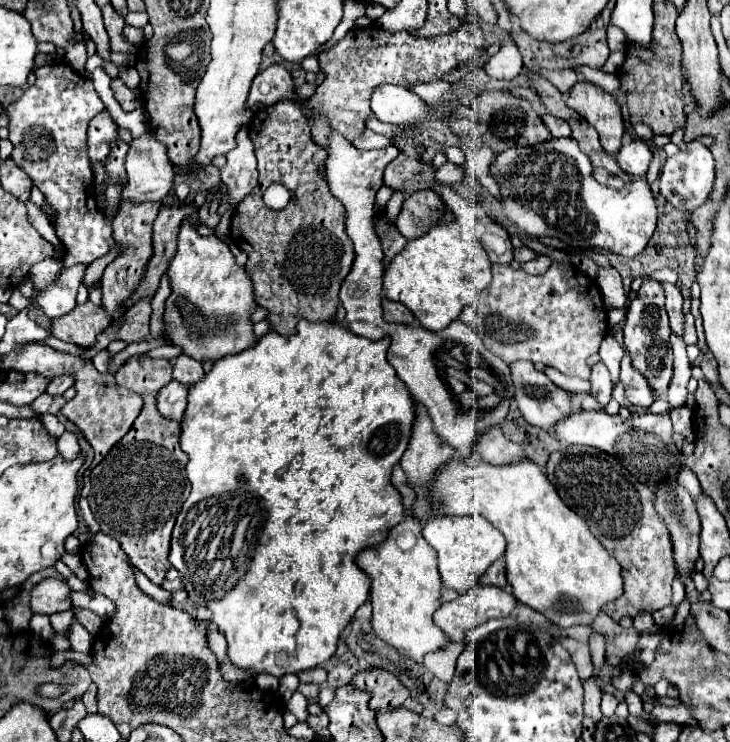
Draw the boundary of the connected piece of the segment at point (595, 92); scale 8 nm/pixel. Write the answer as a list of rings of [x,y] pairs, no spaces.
[[[578,82],[566,96],[566,104],[596,128],[604,150],[616,156],[622,146],[624,120],[616,100],[590,82]]]

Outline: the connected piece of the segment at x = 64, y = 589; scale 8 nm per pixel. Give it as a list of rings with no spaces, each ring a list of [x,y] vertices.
[[[46,578],[32,588],[30,608],[34,610],[34,614],[48,614],[48,616],[54,612],[72,610],[70,592],[72,588],[68,586],[66,580]]]

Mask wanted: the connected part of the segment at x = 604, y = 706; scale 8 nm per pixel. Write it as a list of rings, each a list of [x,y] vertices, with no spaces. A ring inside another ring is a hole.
[[[603,693],[600,704],[600,709],[602,711],[603,716],[605,717],[613,716],[618,704],[619,701],[613,694]]]

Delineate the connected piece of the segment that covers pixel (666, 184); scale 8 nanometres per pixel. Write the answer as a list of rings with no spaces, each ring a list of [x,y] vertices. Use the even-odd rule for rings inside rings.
[[[688,142],[680,146],[680,154],[666,160],[660,172],[660,194],[678,210],[694,212],[700,208],[712,192],[714,186],[714,158],[712,152],[700,142]]]

